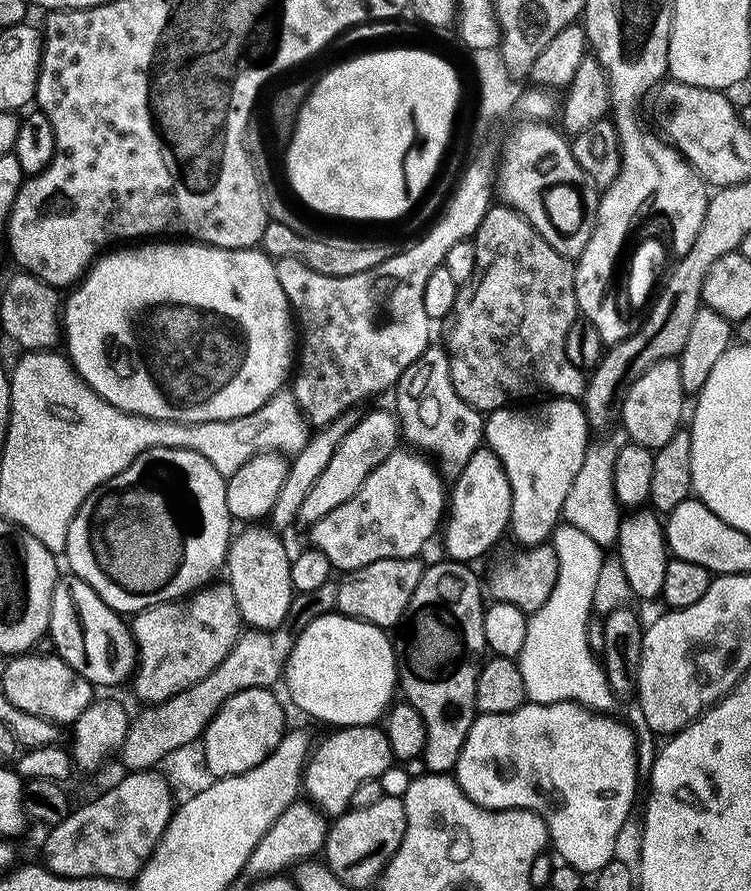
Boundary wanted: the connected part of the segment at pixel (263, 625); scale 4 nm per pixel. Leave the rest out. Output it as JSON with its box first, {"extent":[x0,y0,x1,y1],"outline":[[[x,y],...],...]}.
{"extent":[226,540,294,630],"outline":[[[280,540],[228,541],[226,582],[234,590],[234,602],[238,602],[240,619],[249,629],[267,630],[284,623],[294,595],[291,584],[291,562],[293,557]]]}

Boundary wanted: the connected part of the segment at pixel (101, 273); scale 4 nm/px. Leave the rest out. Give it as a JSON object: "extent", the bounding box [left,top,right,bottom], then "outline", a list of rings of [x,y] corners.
{"extent":[62,242,294,424],"outline":[[[144,242],[139,246],[124,246],[101,255],[84,273],[83,280],[67,293],[62,304],[62,340],[65,345],[68,343],[66,356],[77,374],[103,400],[118,410],[179,424],[218,422],[252,414],[275,392],[285,387],[284,379],[287,376],[289,379],[294,364],[294,313],[282,290],[282,282],[278,282],[273,257],[263,250],[215,248],[195,242]]]}

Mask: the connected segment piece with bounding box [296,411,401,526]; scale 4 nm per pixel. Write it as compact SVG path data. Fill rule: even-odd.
M368 412L344 437L340 440L340 445L332 452L329 460L323 461L324 469L322 475L318 477L318 482L314 482L310 494L302 501L302 510L298 510L296 524L311 526L316 524L330 510L338 510L342 502L350 502L354 494L358 494L358 486L370 478L370 474L383 462L391 452L397 451L396 440L401 439L400 425L393 413L388 412Z

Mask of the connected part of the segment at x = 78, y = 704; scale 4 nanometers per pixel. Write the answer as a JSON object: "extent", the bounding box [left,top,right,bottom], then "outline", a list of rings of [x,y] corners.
{"extent":[2,654,94,726],"outline":[[[16,654],[7,661],[5,674],[2,677],[2,694],[18,706],[18,710],[26,710],[37,721],[49,720],[52,724],[71,726],[86,710],[86,706],[94,699],[94,686],[82,674],[75,672],[62,657],[32,656],[36,654]]]}

